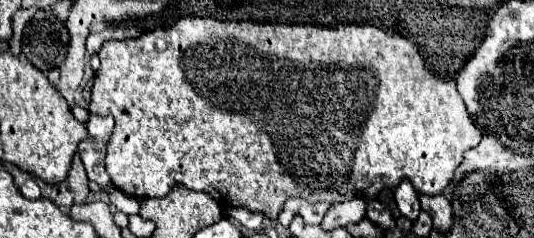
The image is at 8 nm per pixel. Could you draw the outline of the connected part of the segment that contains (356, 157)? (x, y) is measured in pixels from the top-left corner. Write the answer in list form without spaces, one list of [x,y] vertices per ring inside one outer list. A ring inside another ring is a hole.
[[[182,17],[168,29],[144,33],[138,39],[106,41],[98,53],[100,69],[94,75],[90,91],[88,111],[92,115],[112,115],[114,131],[106,145],[106,171],[112,183],[136,199],[164,197],[172,183],[182,183],[192,191],[210,193],[222,207],[244,207],[254,213],[266,215],[270,221],[278,221],[288,199],[300,197],[308,203],[338,203],[364,193],[376,197],[382,189],[396,189],[406,177],[414,189],[424,195],[438,195],[452,181],[464,153],[476,147],[482,139],[480,127],[472,121],[456,85],[426,67],[426,59],[420,55],[420,47],[404,37],[394,37],[386,29],[352,23],[340,27],[316,27],[316,25],[284,25],[284,23],[252,23],[252,21],[218,21],[210,17]]]

